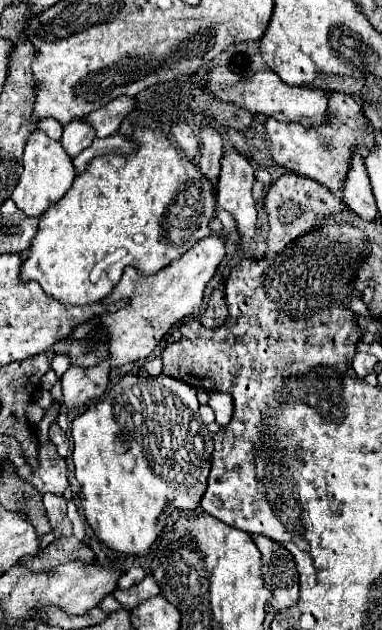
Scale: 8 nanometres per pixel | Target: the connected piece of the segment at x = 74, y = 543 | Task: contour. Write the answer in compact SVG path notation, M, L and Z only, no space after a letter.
M75 537L57 539L53 541L41 555L35 555L29 559L31 571L53 571L63 563L69 561L83 561L85 565L93 565L97 559L93 559L95 553Z

